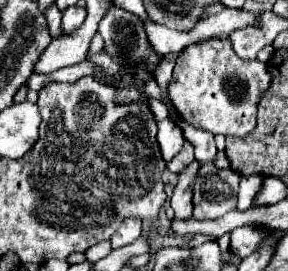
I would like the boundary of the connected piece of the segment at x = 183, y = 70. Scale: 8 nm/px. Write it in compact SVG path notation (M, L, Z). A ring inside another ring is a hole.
M213 38L191 44L179 54L175 60L169 94L179 116L189 124L213 134L231 134L241 138L255 128L257 102L269 84L271 76L263 62L241 60L227 40Z

